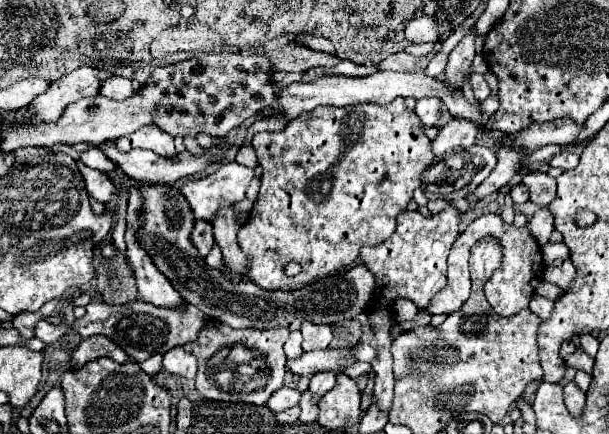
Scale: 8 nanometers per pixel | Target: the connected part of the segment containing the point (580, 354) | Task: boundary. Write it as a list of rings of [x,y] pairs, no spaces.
[[[577,346],[577,348],[575,348],[575,352],[567,356],[565,366],[573,366],[573,368],[577,368],[577,370],[581,370],[581,368],[583,368],[587,374],[591,374],[593,358],[591,358],[591,356],[581,348],[581,346]]]

